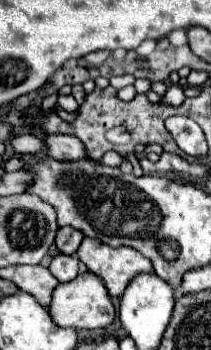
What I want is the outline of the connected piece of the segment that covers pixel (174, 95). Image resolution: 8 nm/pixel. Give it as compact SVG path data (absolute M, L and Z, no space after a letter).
M170 84L168 86L168 90L166 90L166 94L162 96L162 104L168 104L168 106L180 106L182 102L184 102L184 92L182 92L182 88L178 86L178 84Z

